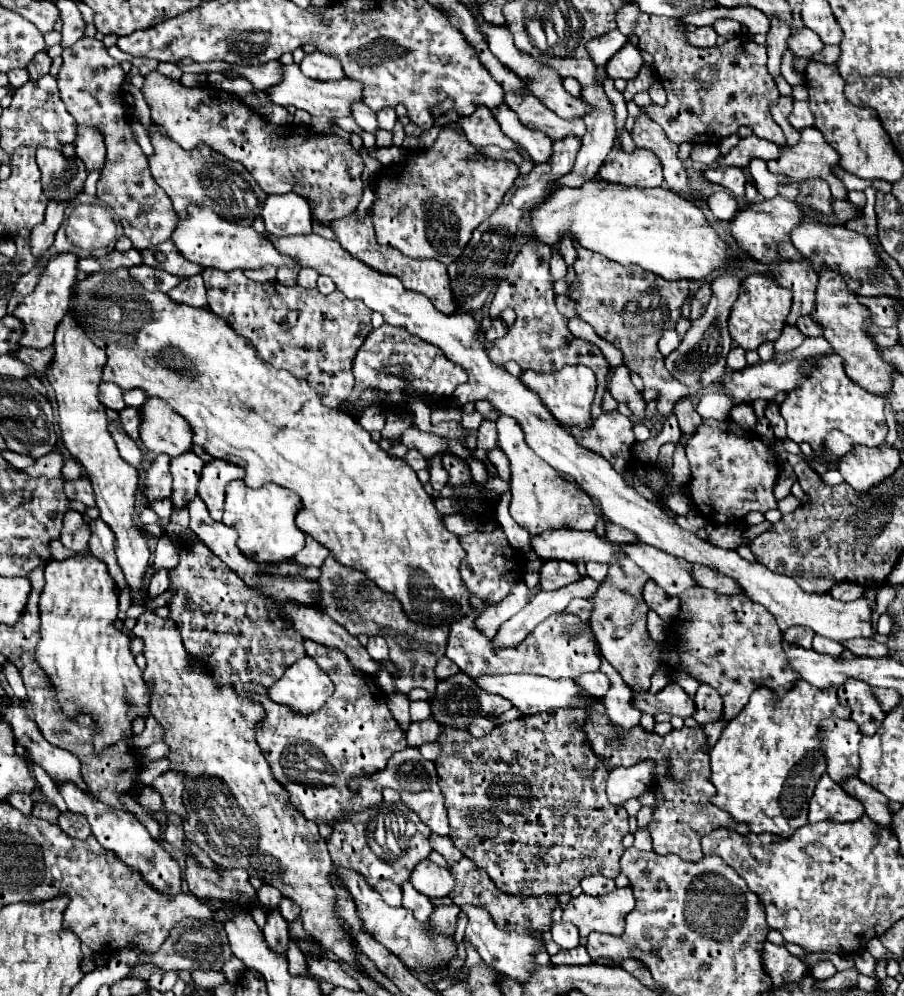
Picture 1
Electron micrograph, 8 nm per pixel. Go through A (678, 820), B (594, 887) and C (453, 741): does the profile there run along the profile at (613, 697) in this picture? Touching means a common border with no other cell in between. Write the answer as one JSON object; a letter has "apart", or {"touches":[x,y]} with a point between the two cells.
{"A":{"touches":[617,728]},"B":"apart","C":"apart"}

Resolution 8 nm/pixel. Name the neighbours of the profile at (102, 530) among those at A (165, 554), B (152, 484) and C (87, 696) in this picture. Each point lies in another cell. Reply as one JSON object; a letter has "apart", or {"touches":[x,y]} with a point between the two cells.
{"A":"apart","B":"apart","C":{"touches":[107,569]}}

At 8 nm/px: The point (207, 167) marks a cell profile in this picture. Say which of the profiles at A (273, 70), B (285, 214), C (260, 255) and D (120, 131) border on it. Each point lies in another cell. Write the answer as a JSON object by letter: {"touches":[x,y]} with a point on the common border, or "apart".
{"A":"apart","B":{"touches":[261,205]},"C":{"touches":[210,208]},"D":{"touches":[162,188]}}

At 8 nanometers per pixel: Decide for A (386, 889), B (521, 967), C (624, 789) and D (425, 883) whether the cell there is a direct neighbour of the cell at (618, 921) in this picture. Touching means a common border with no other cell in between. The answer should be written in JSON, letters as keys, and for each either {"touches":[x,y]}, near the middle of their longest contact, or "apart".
{"A":"apart","B":"apart","C":"apart","D":"apart"}

